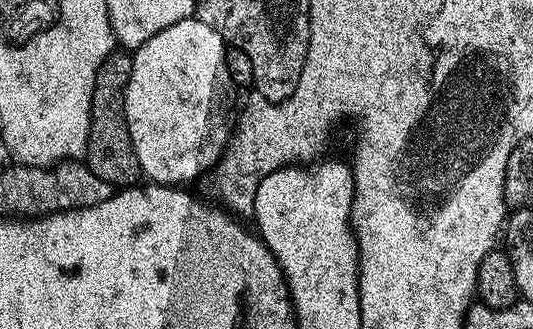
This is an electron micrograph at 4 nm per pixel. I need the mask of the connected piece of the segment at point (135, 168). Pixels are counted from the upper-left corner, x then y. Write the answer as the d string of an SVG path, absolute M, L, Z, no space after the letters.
M117 48L112 51L110 56L106 56L106 60L102 60L102 64L94 76L94 96L90 108L86 165L99 180L104 180L113 188L135 186L142 178L138 156L134 152L134 144L130 140L124 111L126 84L130 84L131 71L132 54L123 48Z

